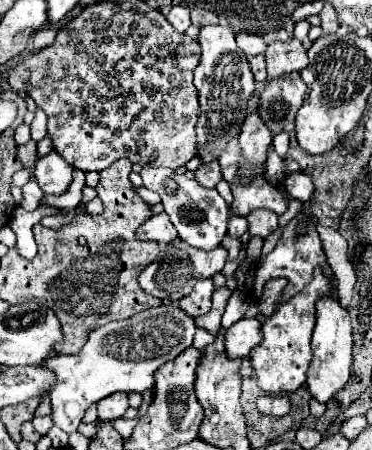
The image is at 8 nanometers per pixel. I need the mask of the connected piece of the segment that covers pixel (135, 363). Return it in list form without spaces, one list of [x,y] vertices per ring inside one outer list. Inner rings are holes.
[[[160,304],[148,308],[128,322],[112,322],[96,328],[88,344],[74,356],[56,356],[46,368],[54,370],[58,380],[50,390],[52,400],[52,420],[66,434],[76,432],[86,408],[114,392],[144,392],[154,384],[154,372],[168,360],[174,360],[184,352],[194,338],[196,324],[182,308],[174,304]]]

